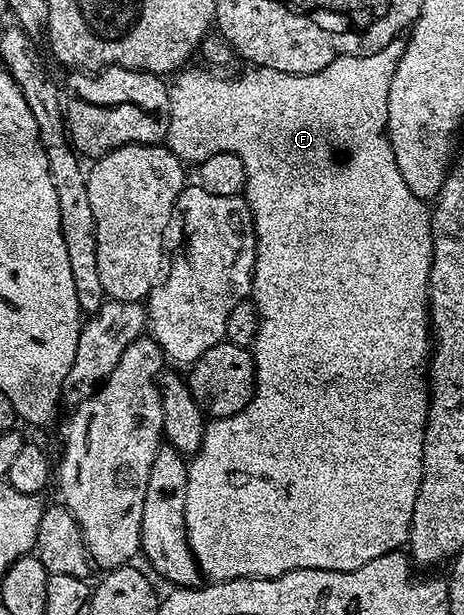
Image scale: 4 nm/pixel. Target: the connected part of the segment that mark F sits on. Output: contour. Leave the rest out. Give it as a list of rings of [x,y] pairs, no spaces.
[[[394,39],[385,49],[377,49],[372,55],[353,57],[346,55],[337,61],[330,63],[325,69],[321,69],[312,75],[290,75],[273,69],[255,67],[247,69],[244,75],[214,75],[211,71],[187,71],[183,69],[174,76],[175,84],[170,84],[169,90],[169,129],[165,140],[166,146],[172,149],[188,147],[189,150],[199,150],[199,153],[237,153],[245,164],[247,180],[243,186],[243,195],[246,198],[251,216],[255,222],[255,276],[251,279],[250,298],[253,300],[259,314],[259,328],[255,334],[255,342],[250,348],[251,356],[255,358],[255,395],[241,409],[241,413],[230,415],[224,419],[211,419],[205,429],[205,437],[201,441],[201,449],[196,451],[187,465],[187,488],[185,489],[185,525],[187,526],[187,540],[191,546],[191,552],[199,562],[200,572],[208,575],[208,580],[222,581],[224,579],[276,579],[286,571],[297,569],[321,569],[322,571],[348,571],[349,569],[361,569],[373,561],[373,557],[381,557],[390,551],[398,551],[408,542],[413,521],[413,505],[417,505],[417,493],[421,489],[421,477],[423,476],[423,438],[427,428],[427,401],[429,391],[425,383],[425,368],[429,363],[429,352],[433,346],[431,337],[431,325],[427,310],[427,286],[429,285],[429,273],[433,261],[433,241],[431,240],[431,211],[428,204],[418,199],[405,185],[405,177],[401,177],[401,169],[397,169],[391,142],[387,140],[387,98],[389,97],[389,85],[393,73],[397,69],[399,59],[403,55],[404,40]]]

